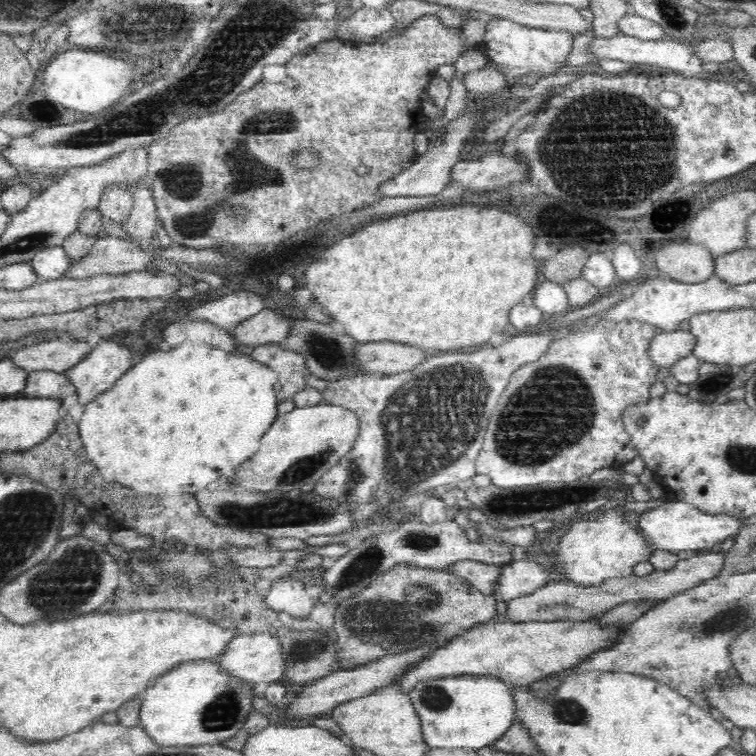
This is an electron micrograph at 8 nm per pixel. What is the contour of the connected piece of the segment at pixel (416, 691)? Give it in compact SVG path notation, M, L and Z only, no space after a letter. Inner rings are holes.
M456 674L422 679L406 691L406 696L418 715L422 741L428 749L488 749L496 746L514 723L514 703L506 693L506 683L494 677Z

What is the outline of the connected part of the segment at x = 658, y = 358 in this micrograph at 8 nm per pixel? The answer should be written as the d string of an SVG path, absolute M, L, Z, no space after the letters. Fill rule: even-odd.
M690 330L664 331L653 340L653 358L660 367L671 368L676 362L694 355L697 346L698 337Z

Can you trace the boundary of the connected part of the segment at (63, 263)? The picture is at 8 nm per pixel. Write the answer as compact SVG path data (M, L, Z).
M52 244L52 246L46 246L37 251L31 263L41 280L49 281L50 279L60 279L71 260L63 245Z

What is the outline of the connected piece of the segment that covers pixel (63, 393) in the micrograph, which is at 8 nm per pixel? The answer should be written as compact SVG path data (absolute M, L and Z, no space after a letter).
M36 370L30 371L28 384L22 394L29 398L44 398L62 403L68 396L76 395L77 389L63 373Z

